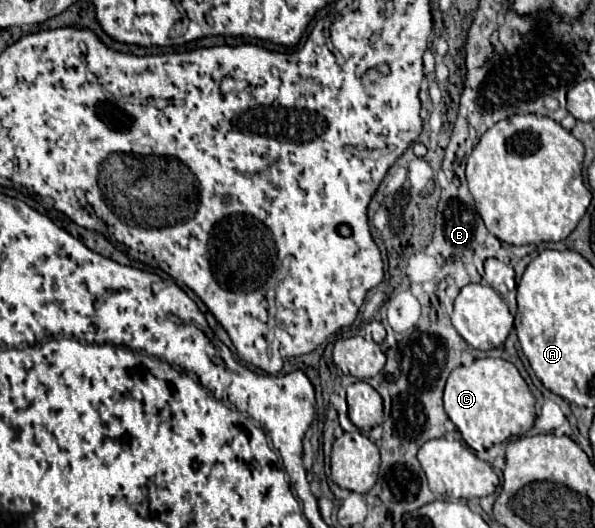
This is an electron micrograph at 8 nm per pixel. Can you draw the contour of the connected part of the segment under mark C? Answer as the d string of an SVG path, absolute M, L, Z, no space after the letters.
M475 359L469 367L457 367L445 385L445 413L455 423L465 443L485 451L511 437L525 435L535 421L535 397L517 367L505 359Z

